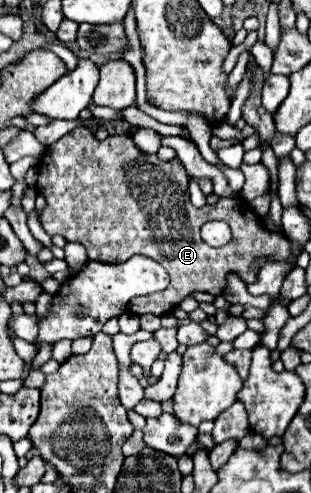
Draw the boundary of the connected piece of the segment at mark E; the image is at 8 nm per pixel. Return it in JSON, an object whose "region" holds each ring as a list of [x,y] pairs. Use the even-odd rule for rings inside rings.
{"region":[[[78,126],[78,128],[74,128],[72,132],[68,132],[66,136],[62,136],[58,142],[54,142],[52,146],[46,148],[46,154],[44,154],[42,160],[40,160],[38,172],[40,172],[40,178],[38,178],[38,184],[36,184],[36,186],[38,186],[38,192],[42,192],[44,198],[46,198],[46,208],[40,212],[40,224],[42,224],[42,228],[46,230],[46,234],[50,234],[50,236],[60,234],[60,236],[64,236],[68,242],[80,242],[80,244],[88,250],[88,258],[90,258],[90,260],[96,260],[107,264],[126,262],[126,260],[128,260],[130,256],[134,256],[134,254],[142,254],[142,256],[148,256],[148,258],[152,258],[152,260],[162,260],[163,267],[170,272],[170,278],[172,278],[170,288],[166,288],[164,292],[150,294],[150,296],[134,298],[134,300],[128,304],[128,310],[130,310],[132,314],[136,314],[136,316],[142,316],[142,314],[148,314],[148,312],[154,312],[154,314],[158,314],[158,316],[168,314],[168,312],[174,310],[184,298],[188,298],[188,296],[194,294],[194,292],[208,292],[208,294],[220,296],[220,294],[226,290],[226,286],[228,286],[228,282],[226,282],[226,276],[228,276],[228,274],[238,274],[240,280],[242,280],[244,284],[252,284],[252,282],[258,280],[258,272],[260,272],[260,268],[264,266],[264,262],[270,262],[270,260],[272,260],[272,262],[290,260],[292,266],[294,266],[294,260],[292,260],[292,244],[290,244],[290,240],[288,240],[284,234],[270,232],[270,230],[260,222],[260,216],[258,216],[254,210],[250,210],[250,204],[248,204],[248,202],[244,202],[242,198],[220,198],[220,200],[218,200],[216,204],[212,204],[212,206],[196,208],[196,206],[190,202],[190,194],[188,194],[190,176],[188,176],[186,168],[182,166],[182,162],[180,162],[178,158],[160,160],[158,154],[144,154],[144,152],[134,144],[132,136],[128,136],[128,134],[108,136],[106,140],[100,142],[100,140],[96,140],[96,138],[92,136],[92,132],[90,132],[88,128],[80,128],[80,126]],[[210,220],[224,220],[224,222],[232,228],[232,240],[230,240],[226,246],[222,246],[222,248],[212,248],[212,246],[208,246],[208,244],[200,238],[200,228],[202,228],[202,224],[204,224],[204,222],[210,222]]]}

